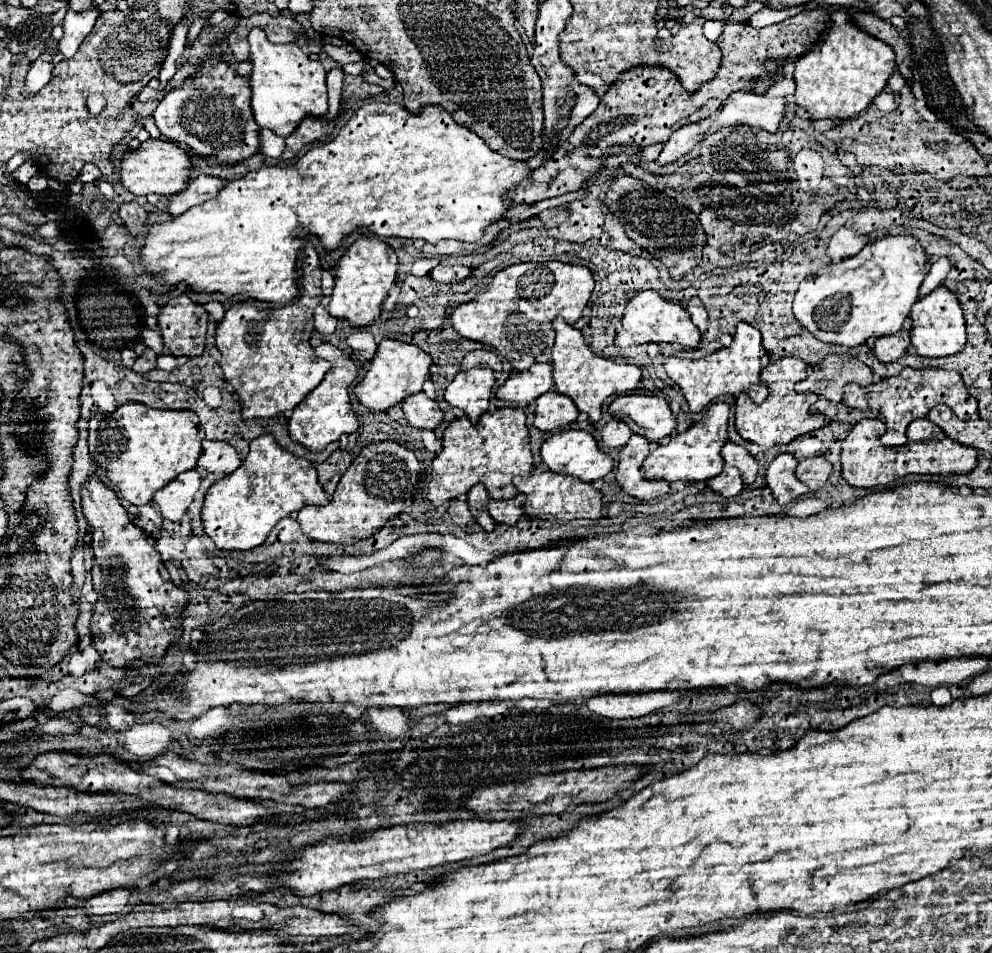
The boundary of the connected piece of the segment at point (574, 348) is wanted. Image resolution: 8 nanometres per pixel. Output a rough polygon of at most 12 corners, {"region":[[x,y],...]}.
{"region":[[554,319],[554,387],[598,421],[610,395],[636,389],[636,365],[598,357]]}

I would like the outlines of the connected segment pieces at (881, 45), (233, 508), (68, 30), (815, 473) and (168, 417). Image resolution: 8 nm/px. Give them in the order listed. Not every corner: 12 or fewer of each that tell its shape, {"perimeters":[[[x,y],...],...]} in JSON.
{"perimeters":[[[848,9],[796,59],[812,119],[858,117],[896,71]],[[272,435],[208,489],[218,549],[260,547],[280,519],[326,503],[314,465]],[[68,9],[60,53],[72,57],[92,31],[102,9]],[[824,457],[800,461],[796,477],[812,491],[824,487],[832,463]],[[124,403],[88,447],[140,507],[196,467],[194,411]]]}

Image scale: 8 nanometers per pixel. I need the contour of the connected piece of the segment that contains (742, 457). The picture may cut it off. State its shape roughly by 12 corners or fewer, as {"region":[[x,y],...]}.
{"region":[[728,441],[722,447],[726,465],[754,483],[758,463],[744,447]]}

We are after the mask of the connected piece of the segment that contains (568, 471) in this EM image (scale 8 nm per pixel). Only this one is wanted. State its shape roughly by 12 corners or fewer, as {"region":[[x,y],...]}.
{"region":[[560,431],[540,449],[554,471],[594,483],[614,461],[588,431]]}

